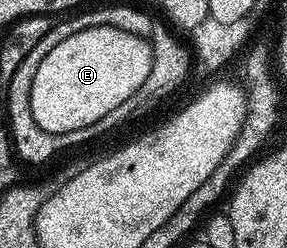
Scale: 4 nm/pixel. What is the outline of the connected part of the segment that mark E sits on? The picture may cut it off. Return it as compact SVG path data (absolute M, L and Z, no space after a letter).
M109 26L87 27L85 31L76 32L67 40L62 40L44 57L35 76L29 81L29 114L35 116L35 124L43 132L52 134L73 134L79 128L95 124L107 112L119 108L147 80L153 70L153 47L146 39L137 34L125 32Z

